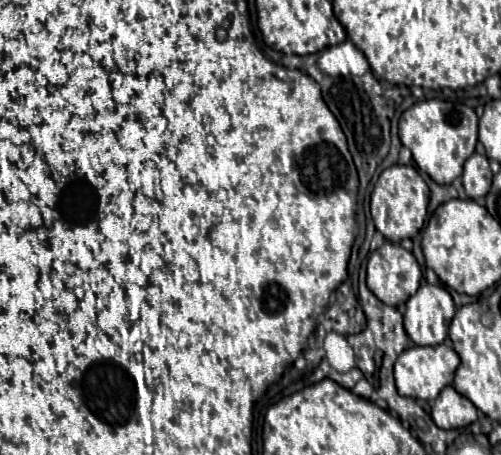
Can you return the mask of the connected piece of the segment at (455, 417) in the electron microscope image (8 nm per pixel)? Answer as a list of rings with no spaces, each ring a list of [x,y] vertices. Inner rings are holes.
[[[446,386],[432,406],[432,420],[442,430],[466,428],[472,422],[476,422],[476,418],[476,406],[468,398],[458,394],[452,386]]]

